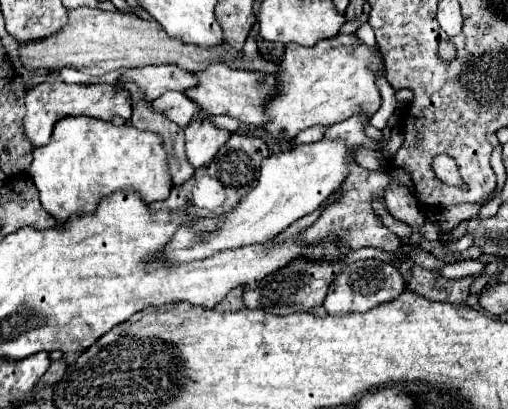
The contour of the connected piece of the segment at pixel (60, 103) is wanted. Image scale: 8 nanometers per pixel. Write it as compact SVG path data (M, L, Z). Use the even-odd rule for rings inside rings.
M60 76L49 77L49 81L31 87L25 93L25 117L23 133L33 147L43 147L49 143L53 127L63 117L87 115L95 119L111 121L113 117L131 117L131 97L127 89L113 89L111 85L67 85Z

